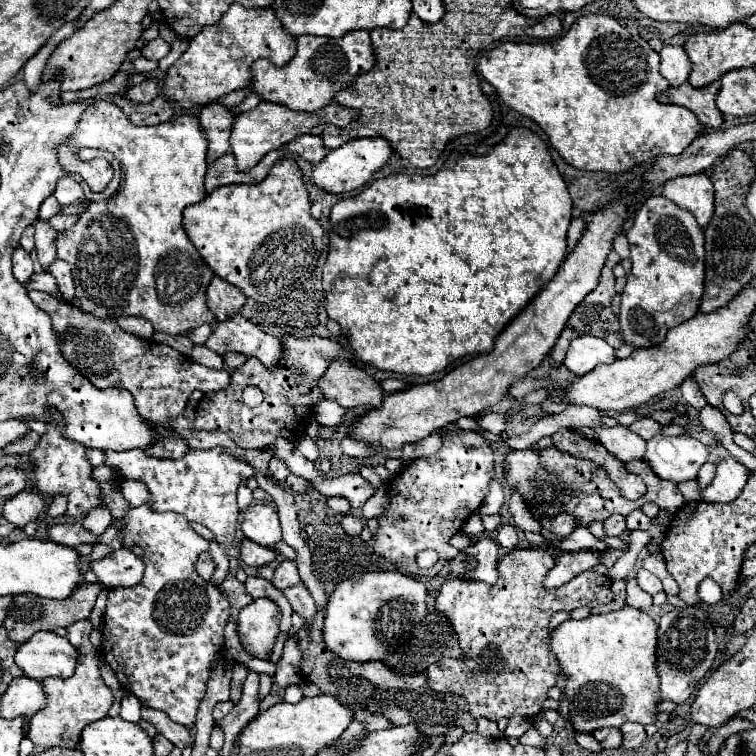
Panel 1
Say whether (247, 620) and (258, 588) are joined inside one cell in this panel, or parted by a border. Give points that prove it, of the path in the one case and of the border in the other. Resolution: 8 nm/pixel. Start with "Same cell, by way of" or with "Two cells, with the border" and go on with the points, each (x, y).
Two cells, with the border (255, 600), (261, 598), (271, 599), (279, 607), (283, 619), (279, 622), (280, 634), (278, 635), (278, 637)

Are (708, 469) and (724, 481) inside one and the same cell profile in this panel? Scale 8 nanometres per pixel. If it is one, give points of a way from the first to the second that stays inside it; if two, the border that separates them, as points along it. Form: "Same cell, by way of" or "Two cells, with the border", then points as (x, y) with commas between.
Two cells, with the border (701, 490), (704, 490), (706, 489), (706, 487), (709, 487), (709, 482), (712, 482), (714, 480), (717, 466)

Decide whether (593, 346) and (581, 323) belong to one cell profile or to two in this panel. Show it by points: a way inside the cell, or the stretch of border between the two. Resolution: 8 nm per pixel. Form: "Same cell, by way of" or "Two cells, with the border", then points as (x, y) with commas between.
Two cells, with the border (562, 364), (570, 341), (582, 335), (595, 335), (600, 337), (600, 339), (605, 339), (615, 350)

